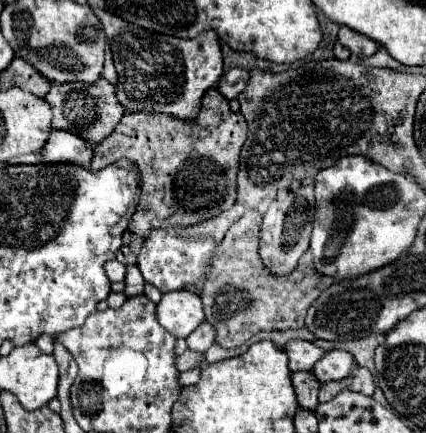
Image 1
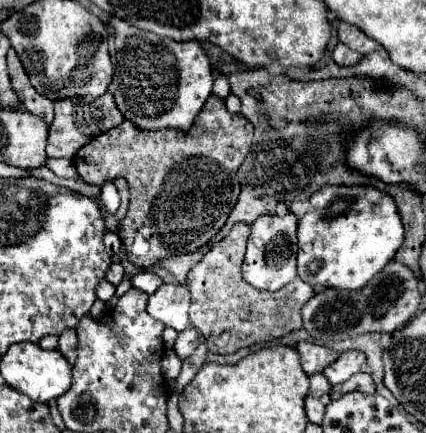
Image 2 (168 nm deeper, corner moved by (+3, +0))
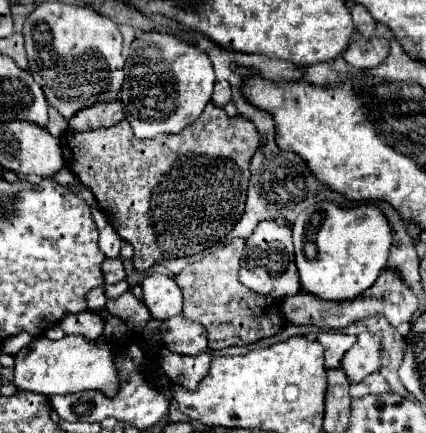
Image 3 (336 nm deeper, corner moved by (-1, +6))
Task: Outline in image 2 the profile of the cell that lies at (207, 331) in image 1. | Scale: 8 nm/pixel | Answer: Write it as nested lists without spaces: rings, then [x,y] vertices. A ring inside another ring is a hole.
[[[186,328],[184,332],[178,334],[176,344],[174,344],[174,352],[176,352],[180,358],[186,358],[186,356],[190,356],[190,354],[196,350],[198,344],[200,344],[200,334],[198,334],[198,330],[196,330],[196,328]]]

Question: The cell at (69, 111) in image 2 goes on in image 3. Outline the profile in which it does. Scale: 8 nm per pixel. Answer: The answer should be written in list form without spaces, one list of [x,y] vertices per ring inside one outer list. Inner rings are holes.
[[[116,100],[112,104],[94,104],[92,108],[78,112],[76,118],[72,118],[68,124],[72,132],[86,132],[86,130],[114,126],[122,118],[124,118],[122,104]]]

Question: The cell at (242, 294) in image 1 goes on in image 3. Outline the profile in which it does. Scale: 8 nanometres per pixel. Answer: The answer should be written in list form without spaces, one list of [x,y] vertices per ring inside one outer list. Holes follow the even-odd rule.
[[[232,240],[224,248],[204,256],[200,262],[188,264],[174,280],[180,284],[184,294],[184,310],[182,314],[188,320],[196,320],[204,324],[208,330],[208,348],[222,350],[230,346],[248,346],[262,338],[270,338],[280,334],[286,328],[284,318],[280,316],[280,300],[272,300],[268,296],[258,296],[256,292],[248,292],[238,282],[238,264],[244,252],[244,240]]]

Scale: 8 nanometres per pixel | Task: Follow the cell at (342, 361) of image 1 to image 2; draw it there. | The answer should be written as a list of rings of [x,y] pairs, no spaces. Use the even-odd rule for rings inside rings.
[[[348,350],[348,352],[342,352],[332,364],[328,364],[322,374],[328,378],[332,386],[336,386],[336,384],[346,382],[356,372],[360,372],[364,360],[366,360],[364,354],[360,354],[358,350]]]

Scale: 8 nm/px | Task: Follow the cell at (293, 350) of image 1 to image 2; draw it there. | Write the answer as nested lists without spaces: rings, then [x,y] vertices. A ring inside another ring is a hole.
[[[298,342],[296,352],[300,354],[300,364],[302,364],[302,370],[306,374],[322,372],[338,356],[338,352],[334,352],[334,350],[326,348],[326,346],[310,344],[310,342]]]

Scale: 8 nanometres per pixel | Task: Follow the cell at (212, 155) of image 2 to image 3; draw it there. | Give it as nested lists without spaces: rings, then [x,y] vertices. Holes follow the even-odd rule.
[[[208,104],[204,112],[178,134],[160,134],[152,140],[140,140],[132,134],[128,120],[110,128],[90,132],[70,132],[60,136],[66,168],[92,190],[100,210],[116,234],[132,244],[134,268],[146,272],[154,264],[168,258],[194,256],[224,240],[244,214],[246,188],[250,180],[250,158],[258,150],[258,132],[250,120],[242,116],[226,116],[224,108]]]

